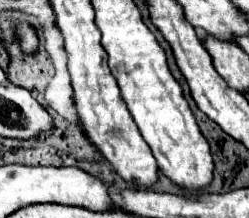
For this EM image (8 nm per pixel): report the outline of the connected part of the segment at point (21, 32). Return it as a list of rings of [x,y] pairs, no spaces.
[[[28,24],[18,26],[18,40],[22,44],[22,50],[26,50],[26,52],[34,52],[38,48],[36,30],[32,26],[28,26]]]

